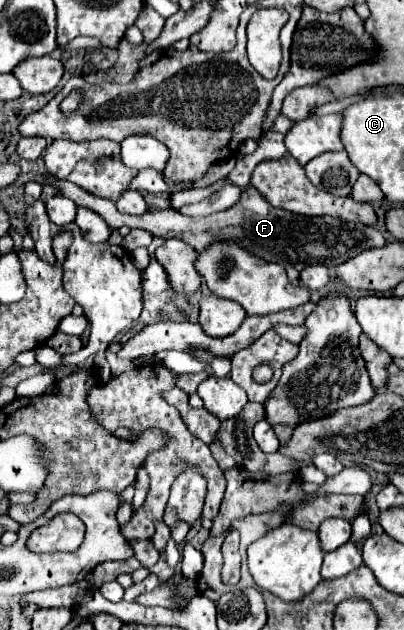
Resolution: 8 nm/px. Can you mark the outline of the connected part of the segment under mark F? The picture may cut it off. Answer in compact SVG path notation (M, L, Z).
M50 176L50 178L46 178L46 182L52 188L56 188L58 194L74 200L78 206L98 212L108 222L110 228L120 228L124 224L130 228L144 228L144 230L152 232L156 238L180 238L186 244L200 248L200 252L204 252L204 248L208 248L208 244L214 244L214 242L232 242L232 244L240 244L240 248L252 252L254 256L260 256L262 260L276 262L284 268L292 266L298 272L308 266L316 266L316 264L336 268L368 248L386 244L384 236L376 228L360 224L360 222L344 222L344 220L330 218L330 216L308 218L308 216L300 216L300 214L292 214L292 212L274 208L260 192L256 192L256 188L244 190L240 200L224 212L218 212L218 214L212 214L206 218L192 218L192 216L184 216L182 212L172 210L172 208L160 210L156 214L146 212L144 216L122 216L116 210L114 202L92 196L68 180L56 180Z

